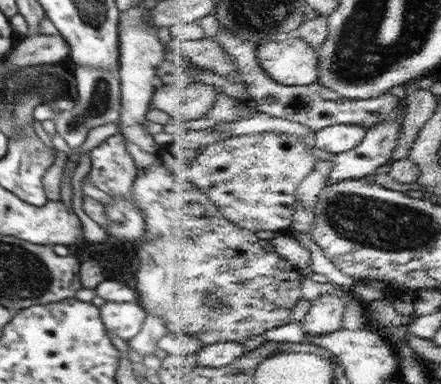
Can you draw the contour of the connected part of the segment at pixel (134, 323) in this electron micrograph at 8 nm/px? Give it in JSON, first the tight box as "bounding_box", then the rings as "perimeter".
{"bounding_box":[99,301,148,341],"perimeter":[[[137,301],[107,302],[99,308],[107,333],[128,341],[141,332],[148,312]]]}

